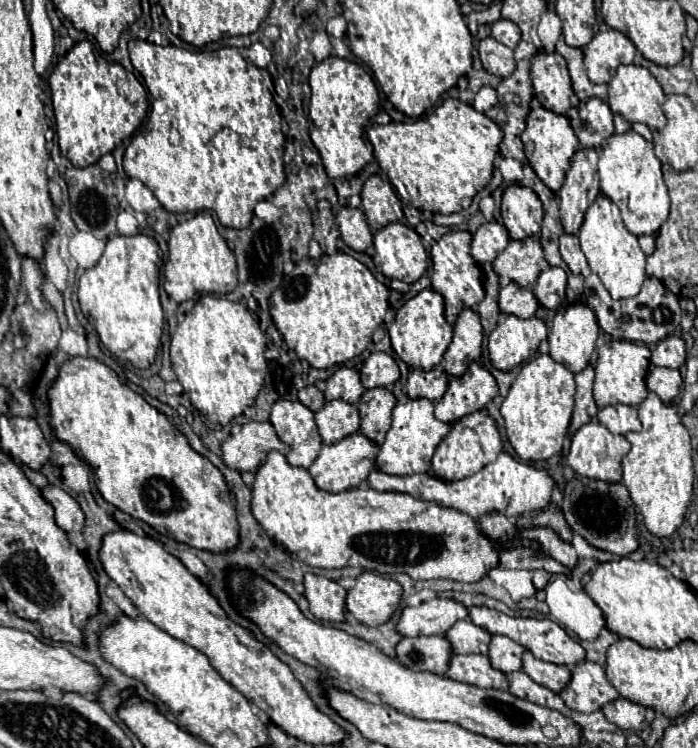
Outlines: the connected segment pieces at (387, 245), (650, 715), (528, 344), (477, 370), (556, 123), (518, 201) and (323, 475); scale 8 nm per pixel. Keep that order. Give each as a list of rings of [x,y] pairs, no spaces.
[[[396,221],[376,231],[374,249],[372,261],[376,269],[390,279],[414,283],[426,273],[428,255],[420,235],[404,223]]]
[[[618,697],[616,701],[608,703],[602,707],[606,719],[614,725],[618,725],[620,729],[636,729],[642,731],[650,725],[650,721],[654,719],[654,711],[648,707],[642,707],[630,699]]]
[[[502,315],[488,337],[490,359],[494,367],[510,371],[528,361],[546,339],[548,329],[540,317],[520,319],[516,315]]]
[[[474,361],[464,375],[450,379],[444,397],[434,403],[434,415],[444,423],[454,423],[464,415],[482,409],[496,393],[498,385],[492,373]]]
[[[536,107],[528,113],[526,119],[526,129],[522,133],[522,143],[524,143],[524,153],[536,175],[552,189],[558,191],[564,183],[564,173],[570,167],[570,157],[574,151],[580,149],[580,143],[570,127],[570,121],[566,115],[556,115],[550,109]]]
[[[510,185],[504,191],[500,205],[501,218],[512,239],[526,239],[540,233],[544,207],[532,189],[524,185]]]
[[[352,433],[352,435],[340,439],[332,445],[322,445],[322,451],[320,451],[318,459],[308,467],[308,471],[314,477],[318,489],[332,491],[332,493],[340,493],[340,491],[346,491],[346,489],[356,489],[376,469],[378,451],[380,451],[380,447],[374,441],[368,441],[368,437],[364,437],[362,433]]]

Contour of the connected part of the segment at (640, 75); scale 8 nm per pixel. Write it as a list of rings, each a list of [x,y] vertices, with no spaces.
[[[620,65],[616,69],[616,75],[612,77],[612,81],[608,83],[608,105],[614,113],[620,113],[622,117],[626,117],[630,123],[640,121],[646,123],[648,127],[654,129],[662,129],[666,125],[666,117],[660,109],[660,105],[664,103],[666,95],[662,91],[662,85],[658,83],[658,79],[642,65]]]

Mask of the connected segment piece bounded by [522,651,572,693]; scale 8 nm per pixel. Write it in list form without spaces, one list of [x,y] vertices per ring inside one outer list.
[[[524,653],[522,657],[524,667],[522,671],[536,683],[552,689],[554,693],[560,693],[564,689],[564,685],[568,685],[568,681],[572,679],[572,673],[568,667],[564,665],[554,665],[554,663],[544,663],[540,659],[536,659],[532,653]]]

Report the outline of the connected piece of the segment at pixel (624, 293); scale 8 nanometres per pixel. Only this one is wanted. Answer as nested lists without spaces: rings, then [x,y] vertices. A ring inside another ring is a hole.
[[[600,193],[584,213],[584,223],[578,231],[578,237],[580,237],[582,253],[586,255],[592,273],[596,273],[602,279],[604,287],[610,291],[614,299],[626,299],[626,297],[638,295],[646,279],[646,273],[644,273],[646,255],[638,245],[638,237],[628,233],[620,217],[620,209],[616,209],[616,205],[612,205],[612,201],[604,197],[604,193]]]

